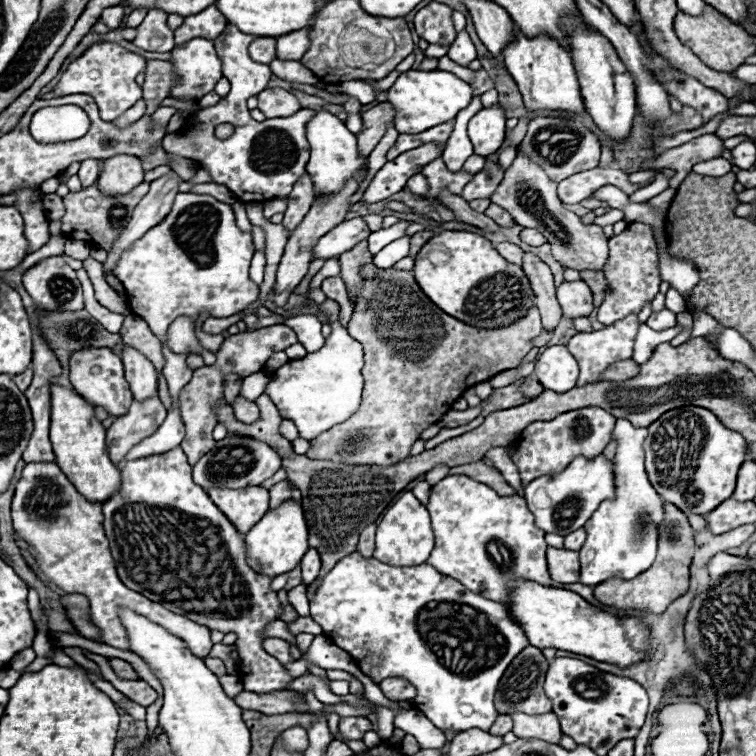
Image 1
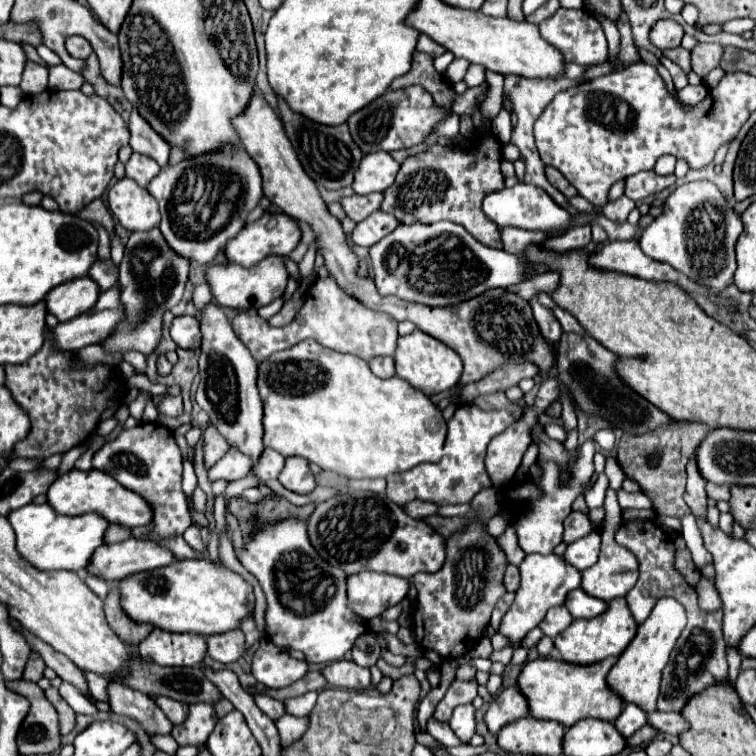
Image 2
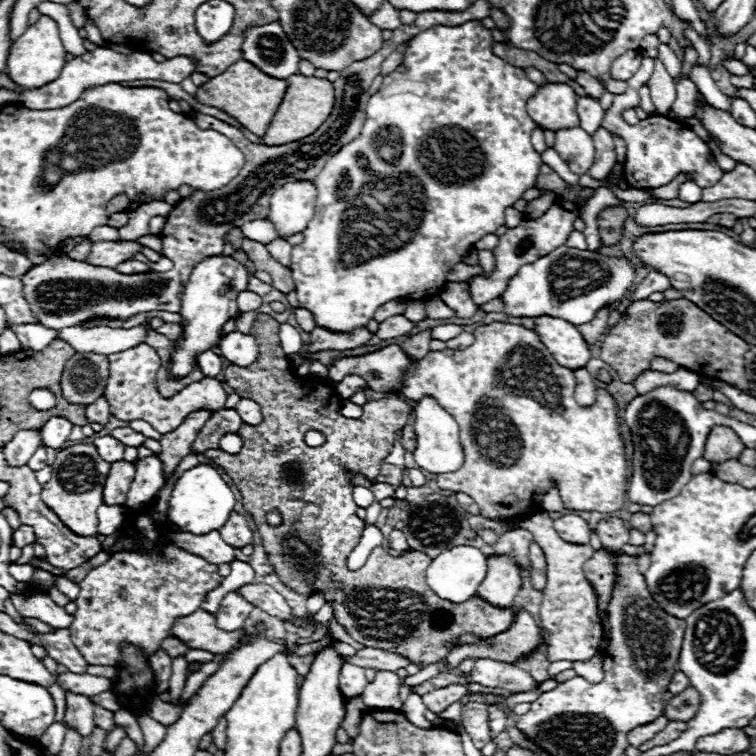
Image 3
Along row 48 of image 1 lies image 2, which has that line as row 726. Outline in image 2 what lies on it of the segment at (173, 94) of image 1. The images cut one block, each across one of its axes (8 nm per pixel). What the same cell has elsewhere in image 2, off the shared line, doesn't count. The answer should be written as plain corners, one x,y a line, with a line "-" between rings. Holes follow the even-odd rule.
196,702
188,706
186,720
172,728
172,738
178,742
178,746
206,744
210,732
214,730
214,724
218,722
214,704
216,702

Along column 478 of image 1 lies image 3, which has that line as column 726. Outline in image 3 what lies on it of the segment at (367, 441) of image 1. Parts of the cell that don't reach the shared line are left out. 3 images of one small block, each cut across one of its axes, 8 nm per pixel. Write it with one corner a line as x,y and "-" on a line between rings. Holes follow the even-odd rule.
686,298
662,302
636,300
628,306
626,316
604,338
600,358
618,372
622,382
634,382
650,368
650,362
660,356
700,376
716,378
748,392
748,378
744,372
744,354
748,348
748,342
740,340

